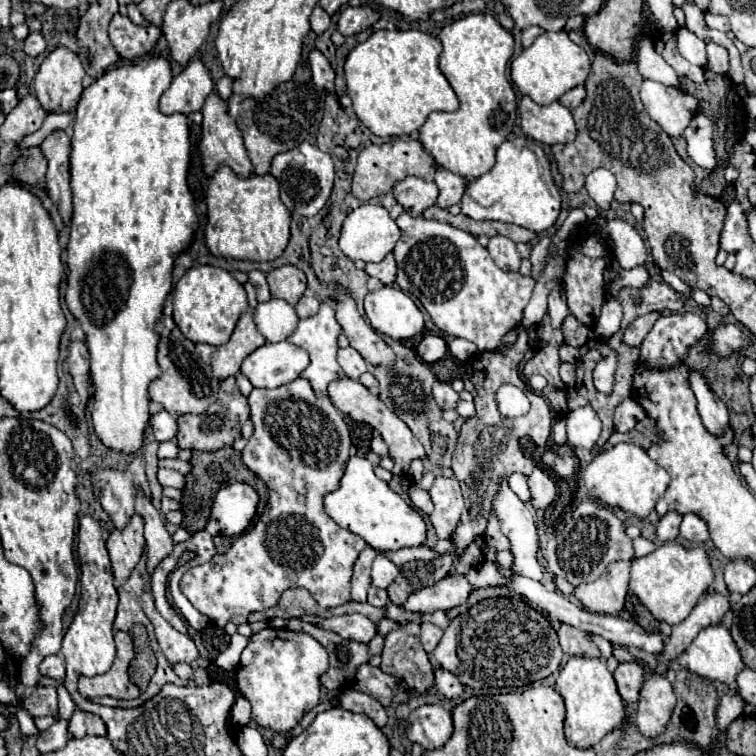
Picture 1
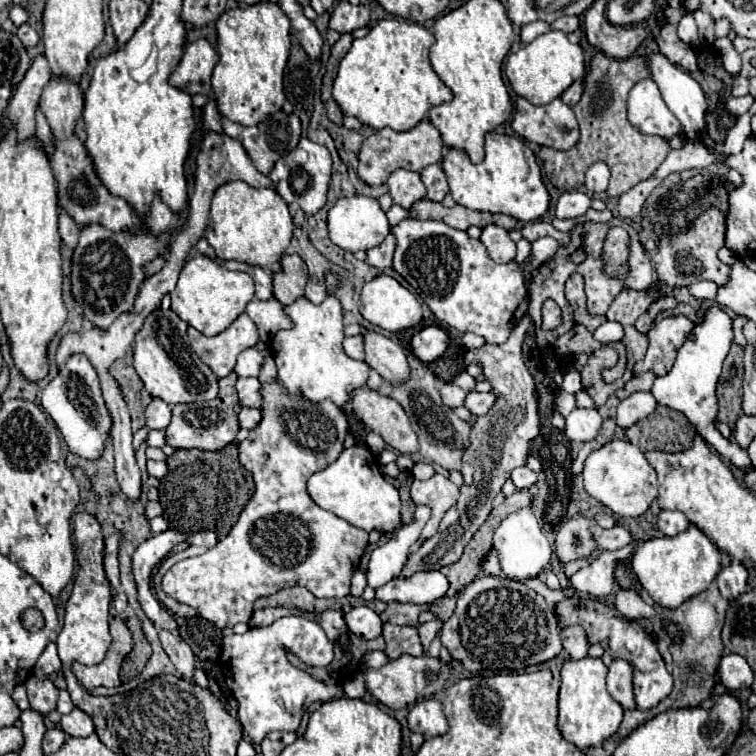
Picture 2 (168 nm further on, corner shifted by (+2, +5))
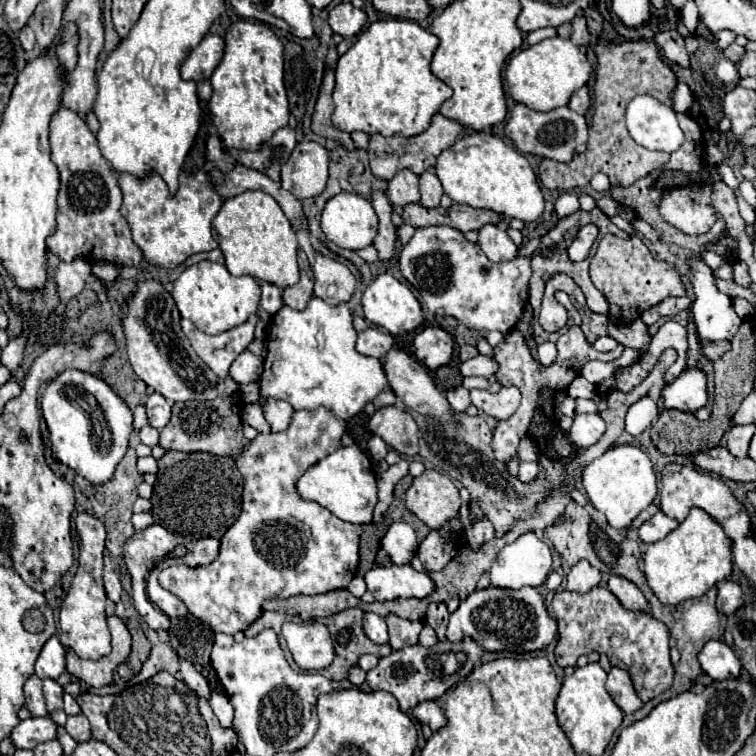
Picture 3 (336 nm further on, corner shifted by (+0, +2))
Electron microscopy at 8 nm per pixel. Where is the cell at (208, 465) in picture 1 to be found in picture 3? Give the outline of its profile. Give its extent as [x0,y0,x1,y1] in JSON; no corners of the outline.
[152,451,244,539]

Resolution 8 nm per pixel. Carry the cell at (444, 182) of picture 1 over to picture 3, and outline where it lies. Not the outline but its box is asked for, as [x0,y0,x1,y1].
[420,169,444,207]

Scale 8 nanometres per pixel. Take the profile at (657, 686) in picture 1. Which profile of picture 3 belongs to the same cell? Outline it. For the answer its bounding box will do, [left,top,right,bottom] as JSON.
[552,587,674,703]

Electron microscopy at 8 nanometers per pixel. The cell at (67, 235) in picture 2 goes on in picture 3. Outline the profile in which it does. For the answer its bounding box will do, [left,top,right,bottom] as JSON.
[56,257,90,313]

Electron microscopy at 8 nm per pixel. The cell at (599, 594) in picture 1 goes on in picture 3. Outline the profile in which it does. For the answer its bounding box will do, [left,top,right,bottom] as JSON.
[566,561,602,593]

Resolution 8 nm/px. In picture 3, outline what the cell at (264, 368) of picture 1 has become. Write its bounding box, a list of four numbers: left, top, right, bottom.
[230,351,262,383]

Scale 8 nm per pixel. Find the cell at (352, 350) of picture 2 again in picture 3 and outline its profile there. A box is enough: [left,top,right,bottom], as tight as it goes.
[356,327,394,357]

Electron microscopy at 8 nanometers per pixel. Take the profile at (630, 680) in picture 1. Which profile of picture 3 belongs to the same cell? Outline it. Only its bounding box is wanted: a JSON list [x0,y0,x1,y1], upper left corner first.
[606,667,644,713]

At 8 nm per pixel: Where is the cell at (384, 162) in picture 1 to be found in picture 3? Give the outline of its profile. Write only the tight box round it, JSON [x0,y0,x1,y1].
[368,113,462,181]

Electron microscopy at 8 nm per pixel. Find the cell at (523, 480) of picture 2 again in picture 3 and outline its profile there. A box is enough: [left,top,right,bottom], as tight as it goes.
[518,461,540,483]

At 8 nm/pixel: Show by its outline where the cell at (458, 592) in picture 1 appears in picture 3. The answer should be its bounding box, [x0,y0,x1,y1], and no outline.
[366,565,436,601]

